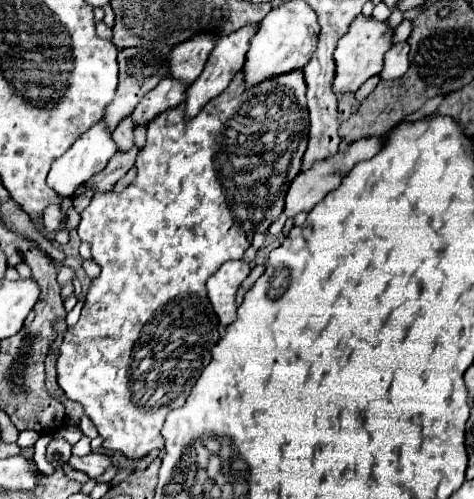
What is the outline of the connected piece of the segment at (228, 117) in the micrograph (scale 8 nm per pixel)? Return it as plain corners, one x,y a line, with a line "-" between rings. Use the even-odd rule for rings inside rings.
238,71
234,75
234,79
230,81
228,89
224,93
220,93
216,99
212,99
196,117
186,119
184,117
186,107
176,105
174,109
166,109
166,113
160,113
158,117
154,117
154,121
150,121
148,125
148,139
144,149
140,151
138,159
136,159
136,169
138,169
138,177
134,179
134,183
130,183
122,193
96,193
92,197
92,203
82,211
82,221
78,225
78,235
84,243
90,243
92,247
92,259
100,265
100,277
92,281
86,303
82,307
82,315
78,319
78,323
74,327
68,327
64,343
60,347
60,357
58,357
58,383
62,387
62,391
66,393
68,399
78,401
84,405
86,415
92,419
92,423
96,425
98,433
104,439
104,447
112,449
112,451
120,451
130,459
140,459
144,455
148,455
152,449
164,449
164,437
160,433
162,423
166,419
166,415
176,409
182,407
196,383
196,379
200,377
202,369
210,363
210,349
216,345
218,341
218,319
216,313
212,309
212,305
208,303
208,295
206,295
206,279
218,271
218,267
230,259
242,259
244,251
250,247
250,241
256,233
264,233
272,221
278,219
278,215
284,211
284,197
286,197
286,189
290,187
290,181
294,181
294,177
300,173
300,163
302,163
302,155
306,151
308,145
308,109
306,109
306,83
304,83
304,75
302,71
294,71
294,73
282,73
282,77
270,77
270,81
262,81
262,85
254,85
254,89
246,89
246,81
242,81
242,71
-
258,121
266,121
266,125
272,125
276,129
268,129
266,125
262,125
258,129
-
164,311
164,319
152,319
154,313

